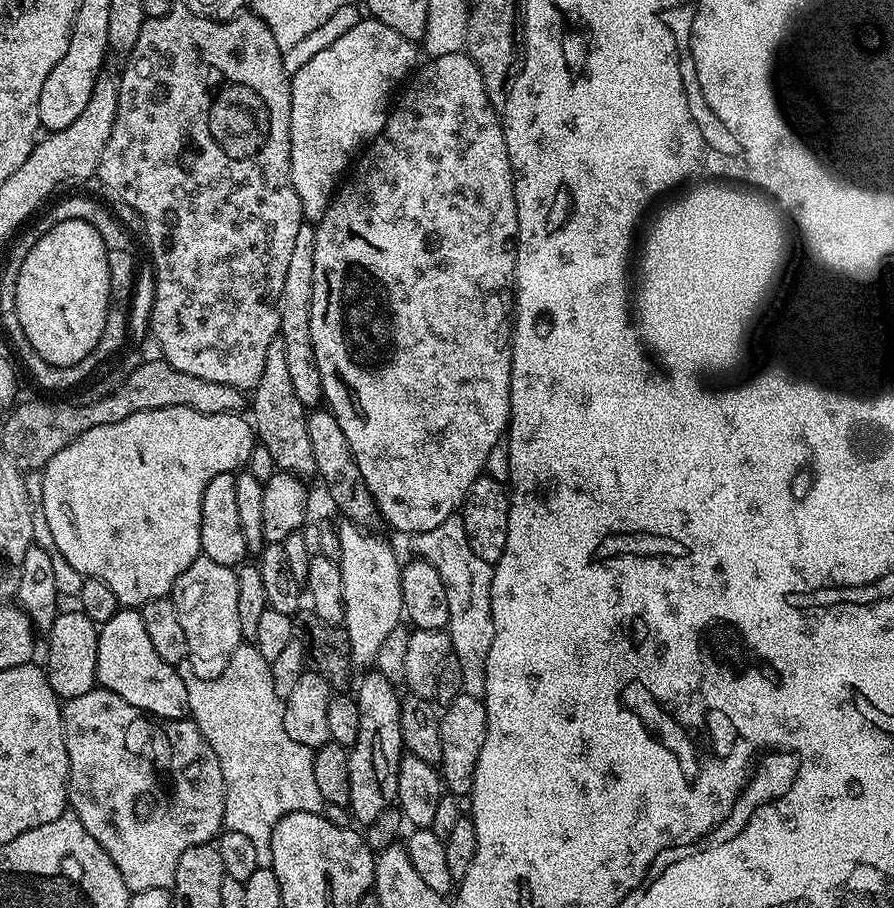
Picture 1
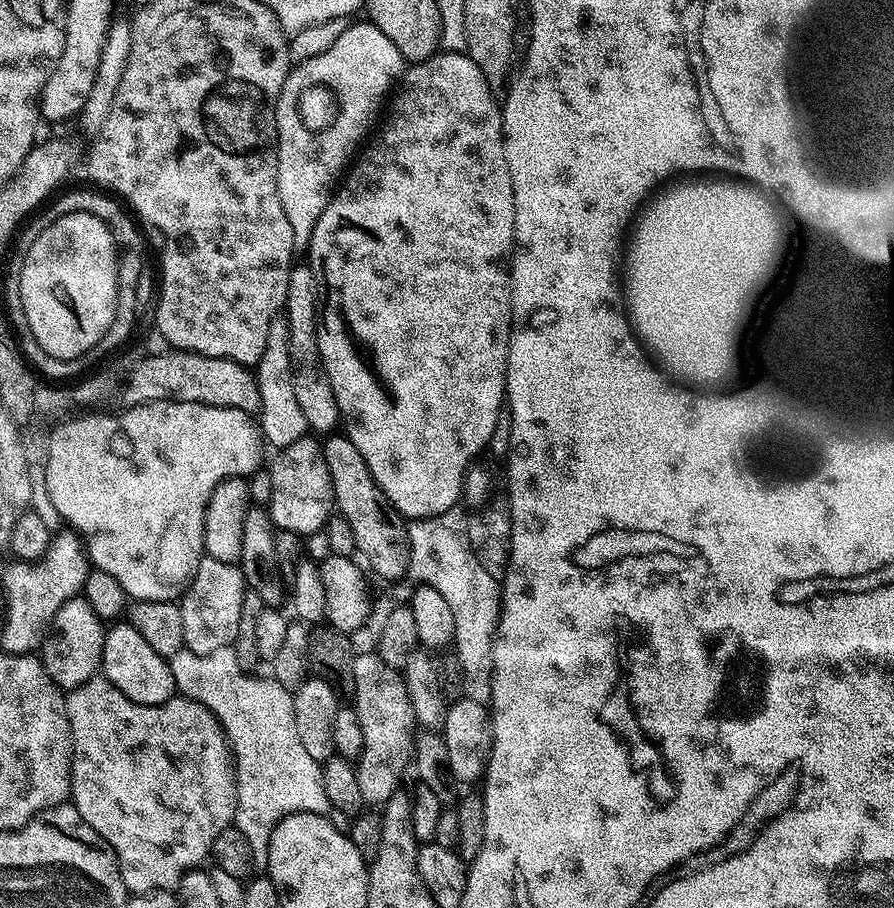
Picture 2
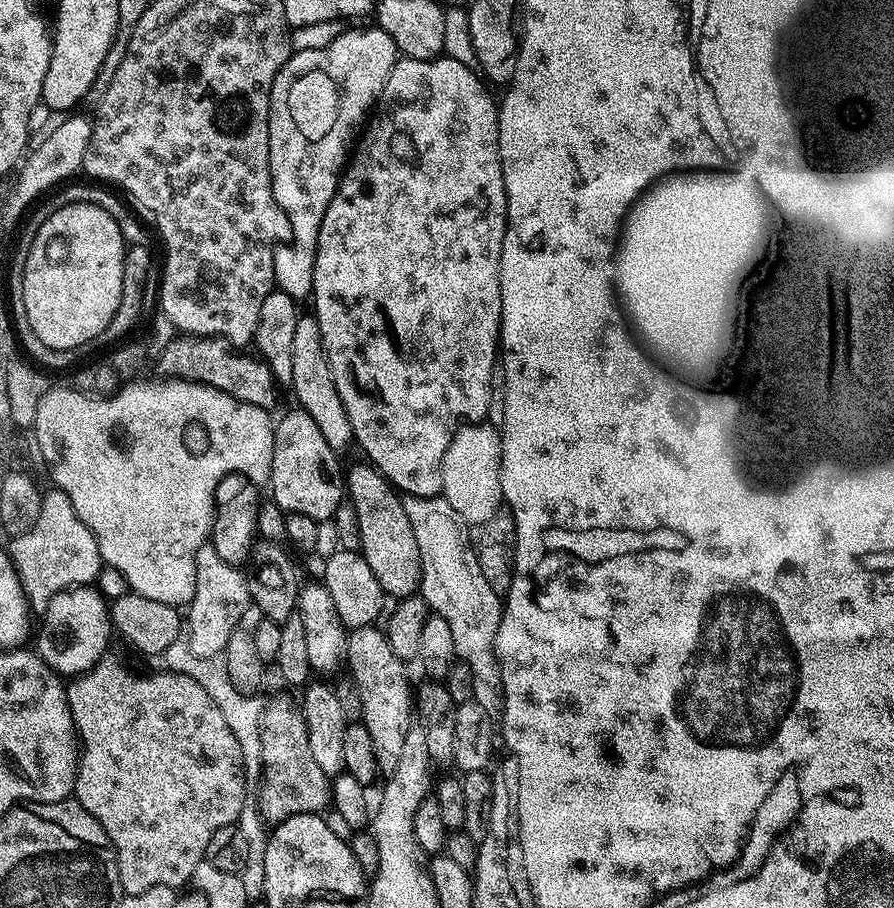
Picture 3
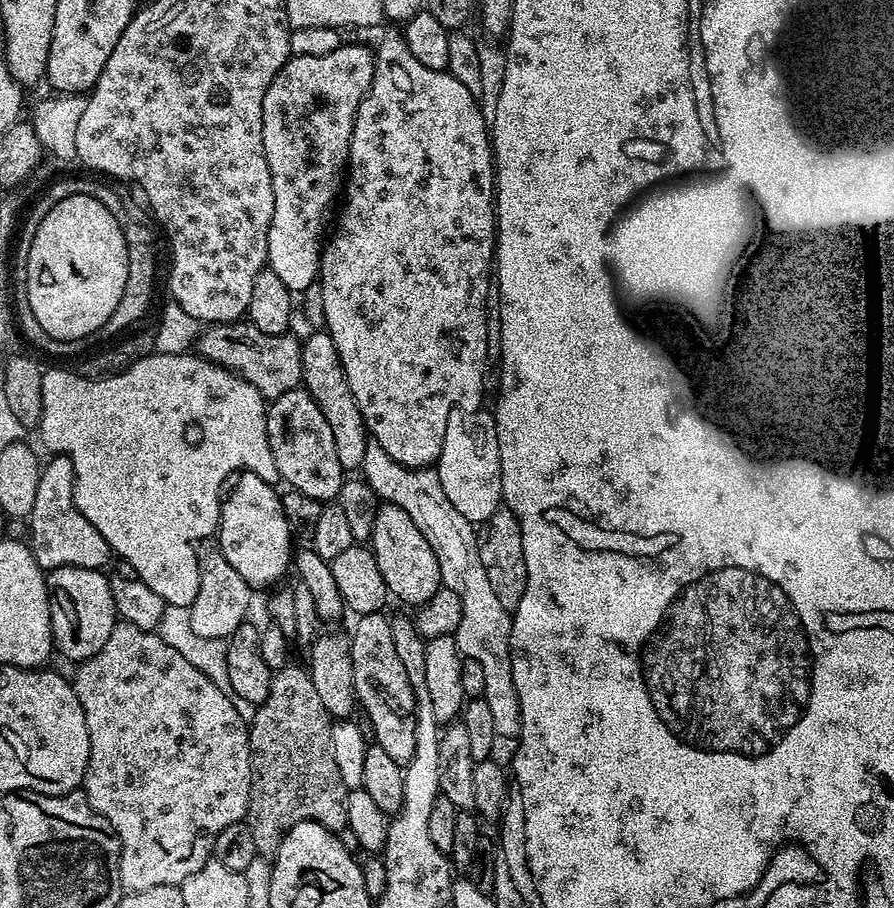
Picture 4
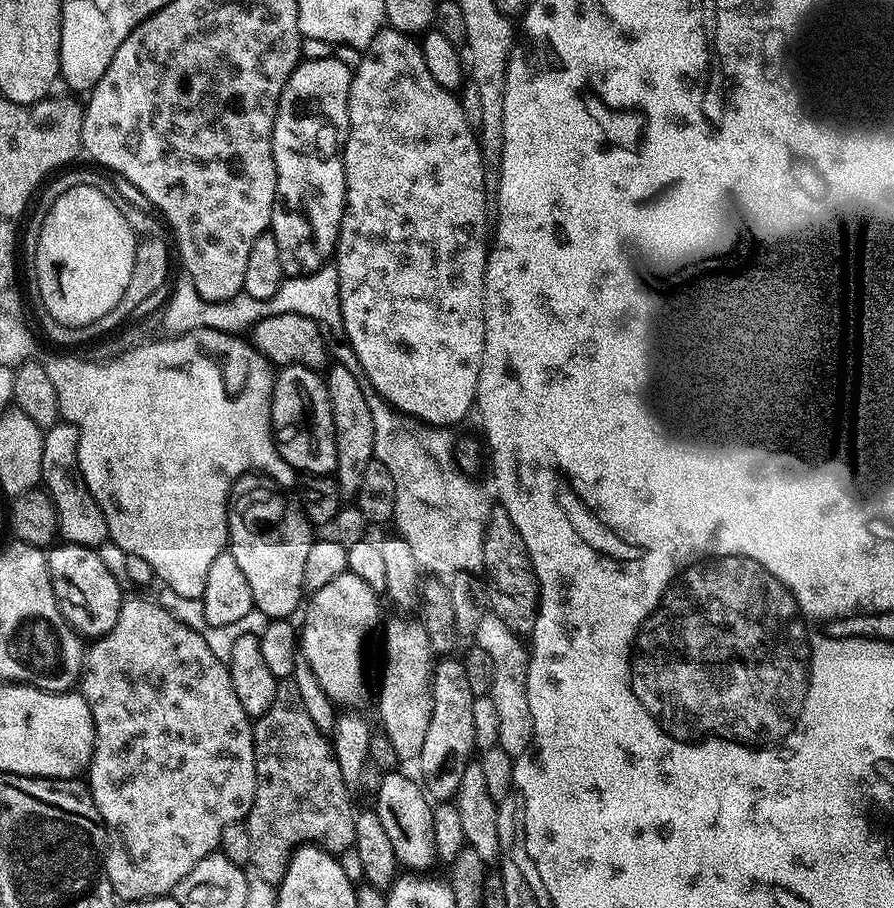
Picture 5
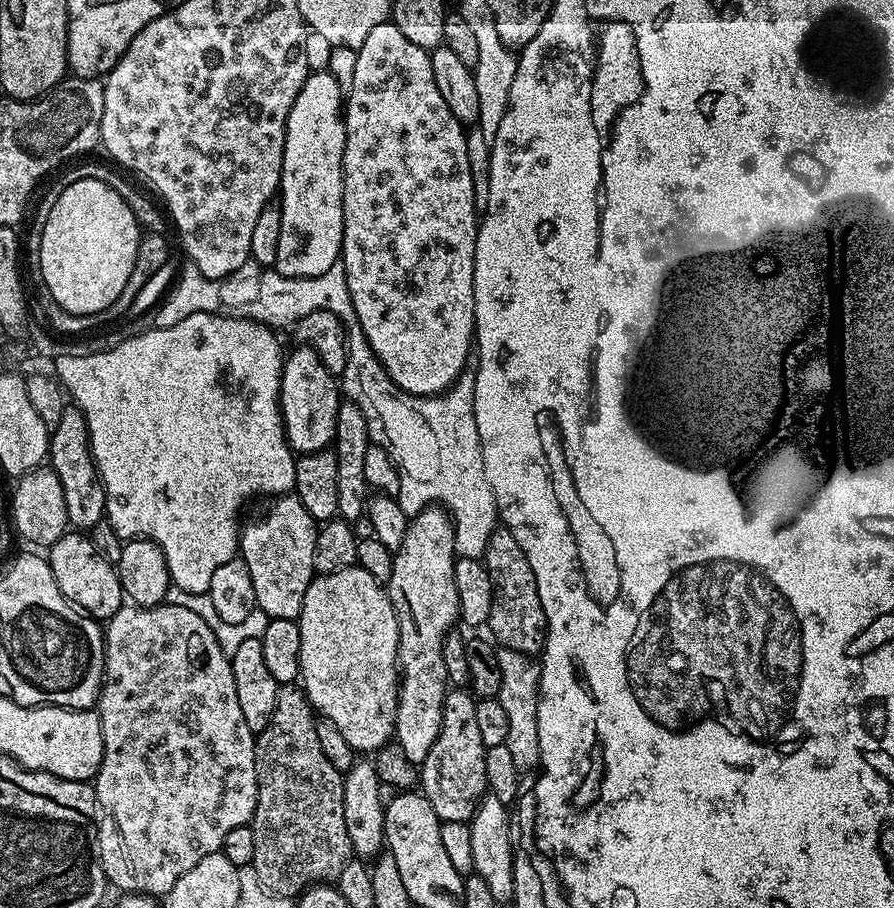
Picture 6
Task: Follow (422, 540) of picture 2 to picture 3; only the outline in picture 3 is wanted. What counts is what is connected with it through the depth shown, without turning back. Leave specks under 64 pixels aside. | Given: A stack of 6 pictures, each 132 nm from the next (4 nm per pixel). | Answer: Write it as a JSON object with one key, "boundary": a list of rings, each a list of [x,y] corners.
{"boundary":[[[439,496],[403,497],[406,518],[414,526],[418,538],[418,554],[423,561],[420,569],[419,595],[423,596],[435,615],[450,622],[450,635],[454,637],[454,653],[465,660],[474,674],[474,698],[495,717],[504,707],[504,687],[500,665],[496,659],[496,635],[502,611],[501,597],[490,590],[490,582],[482,578],[482,570],[472,555],[469,525],[459,516],[450,502]]]}

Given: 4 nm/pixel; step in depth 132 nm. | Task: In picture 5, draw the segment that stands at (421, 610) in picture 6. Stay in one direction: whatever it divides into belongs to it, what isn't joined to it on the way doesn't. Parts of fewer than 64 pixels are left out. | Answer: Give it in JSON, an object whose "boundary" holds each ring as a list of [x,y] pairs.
{"boundary":[[[392,620],[384,628],[384,677],[380,680],[380,720],[384,723],[382,732],[394,746],[394,752],[400,762],[419,761],[422,745],[426,743],[426,729],[430,726],[432,713],[432,669],[434,667],[434,653],[430,642],[426,638],[426,630],[419,622],[406,624]]]}

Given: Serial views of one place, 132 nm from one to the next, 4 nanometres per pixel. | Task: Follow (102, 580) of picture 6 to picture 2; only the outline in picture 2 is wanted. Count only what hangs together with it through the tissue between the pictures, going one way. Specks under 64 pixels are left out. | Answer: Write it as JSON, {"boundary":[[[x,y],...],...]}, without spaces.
{"boundary":[[[83,598],[66,601],[62,610],[54,614],[48,634],[44,637],[42,659],[45,670],[59,688],[71,690],[82,686],[101,671],[105,631],[105,621],[100,620],[94,610],[90,610]]]}

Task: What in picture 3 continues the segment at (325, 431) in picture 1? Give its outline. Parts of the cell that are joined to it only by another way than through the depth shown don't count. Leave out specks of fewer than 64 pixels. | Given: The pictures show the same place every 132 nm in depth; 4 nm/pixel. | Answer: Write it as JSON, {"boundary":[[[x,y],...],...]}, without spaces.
{"boundary":[[[363,463],[346,472],[346,496],[358,514],[359,553],[366,558],[374,578],[378,578],[378,586],[382,586],[385,597],[417,595],[422,561],[418,554],[418,538],[414,538],[414,526],[410,526],[410,518],[406,518],[401,493],[371,463]]]}

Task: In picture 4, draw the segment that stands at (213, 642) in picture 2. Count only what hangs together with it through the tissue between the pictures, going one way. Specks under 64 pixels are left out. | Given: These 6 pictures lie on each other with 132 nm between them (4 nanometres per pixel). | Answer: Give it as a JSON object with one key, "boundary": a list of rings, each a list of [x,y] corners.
{"boundary":[[[215,535],[199,540],[196,544],[198,558],[198,598],[194,598],[189,608],[190,626],[194,634],[202,634],[202,638],[227,638],[232,635],[238,626],[245,623],[248,607],[252,604],[253,589],[248,583],[226,562],[226,554],[222,554],[220,541]]]}

